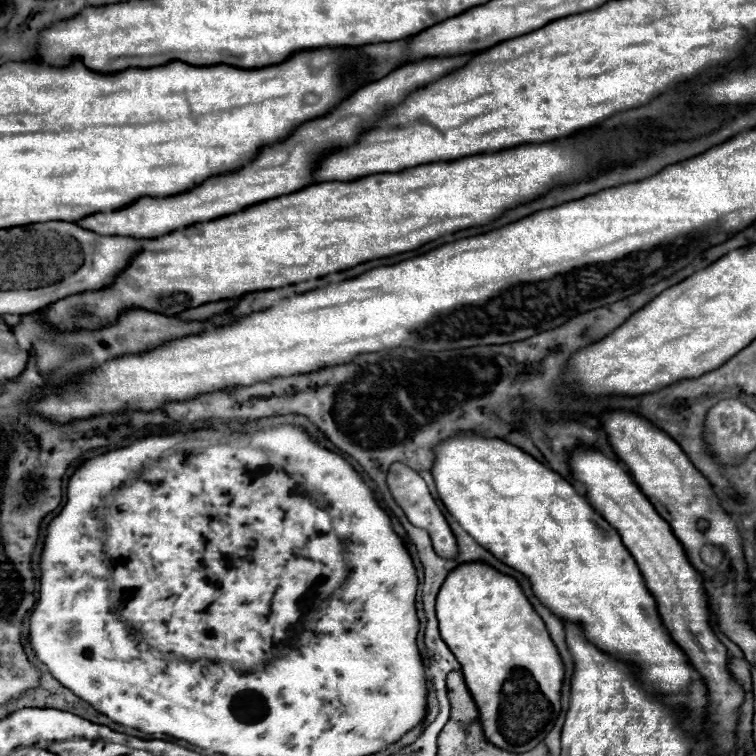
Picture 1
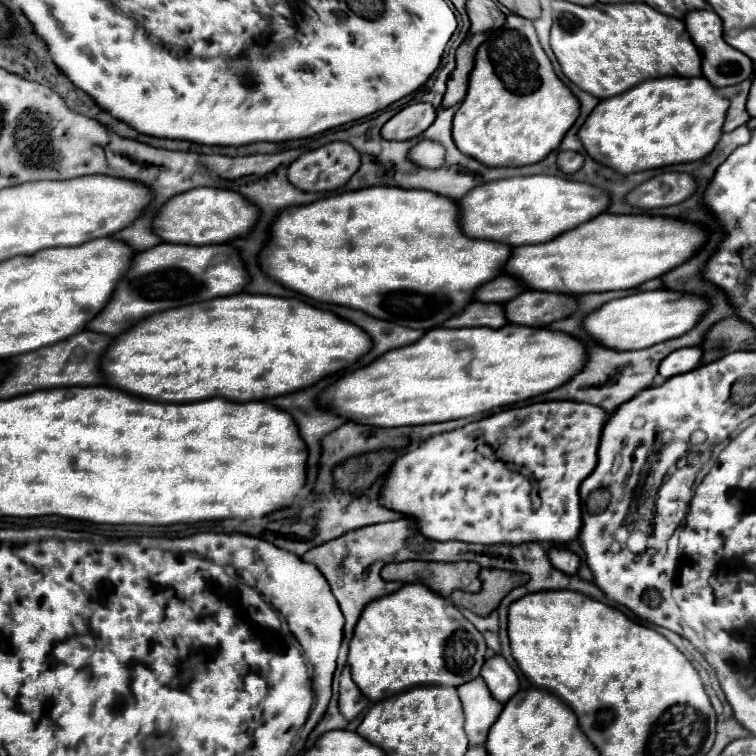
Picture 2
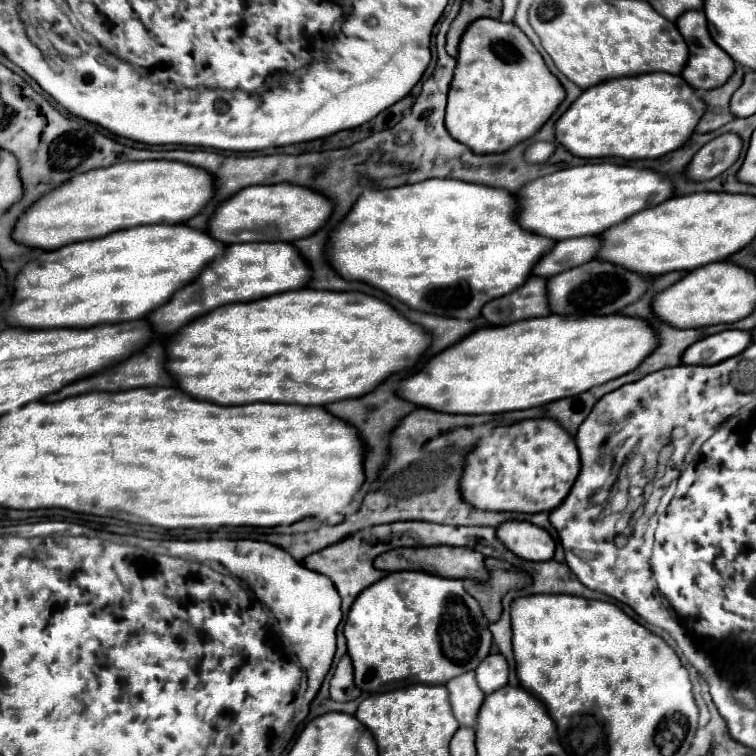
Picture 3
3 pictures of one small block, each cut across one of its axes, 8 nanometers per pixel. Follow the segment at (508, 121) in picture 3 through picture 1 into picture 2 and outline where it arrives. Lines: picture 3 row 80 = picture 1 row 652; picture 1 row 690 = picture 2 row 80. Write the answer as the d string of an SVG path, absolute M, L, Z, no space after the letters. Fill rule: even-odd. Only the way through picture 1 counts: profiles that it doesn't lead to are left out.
M510 14L510 30L498 30L490 36L488 42L484 42L478 48L476 54L476 66L470 74L470 86L464 102L460 104L456 116L454 116L454 142L460 148L460 152L476 158L484 166L528 166L544 160L550 152L554 152L564 134L570 130L570 126L576 122L580 114L580 104L574 98L574 94L562 84L562 80L556 76L552 62L546 58L538 38L536 30L530 20ZM494 38L506 38L508 40L508 52L496 54L490 50L490 42Z

